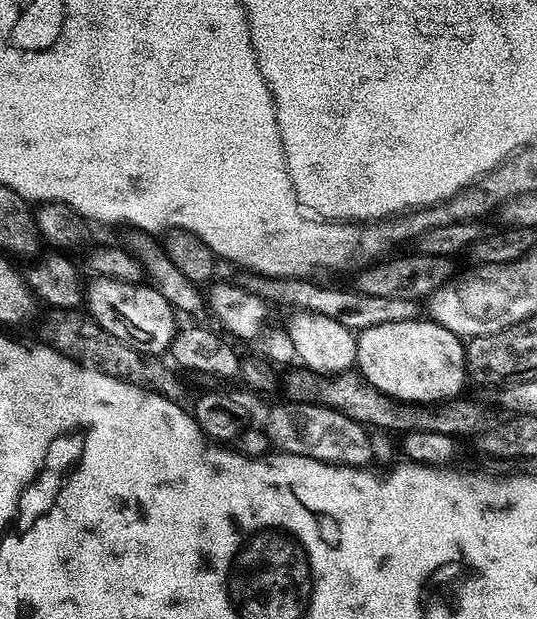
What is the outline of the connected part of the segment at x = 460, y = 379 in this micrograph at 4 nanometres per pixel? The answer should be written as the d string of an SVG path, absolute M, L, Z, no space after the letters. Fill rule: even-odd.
M420 317L395 324L375 324L375 328L360 331L357 337L356 369L365 381L396 403L442 404L460 395L467 386L465 349L460 337L432 320L421 322Z

